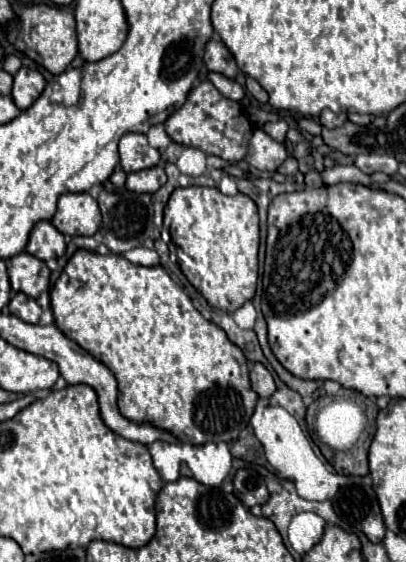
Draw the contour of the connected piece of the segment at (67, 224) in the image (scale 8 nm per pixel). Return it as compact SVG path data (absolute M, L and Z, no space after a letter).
M62 194L52 224L70 236L92 236L102 222L98 202L88 194Z

